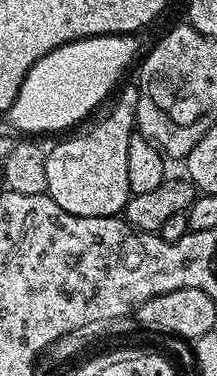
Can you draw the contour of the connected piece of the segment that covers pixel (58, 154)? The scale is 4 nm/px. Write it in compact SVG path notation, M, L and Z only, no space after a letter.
M134 85L122 89L117 92L118 100L110 115L104 116L91 131L74 135L46 151L46 190L56 205L68 213L80 217L117 216L130 200L128 145L136 127L139 89Z

